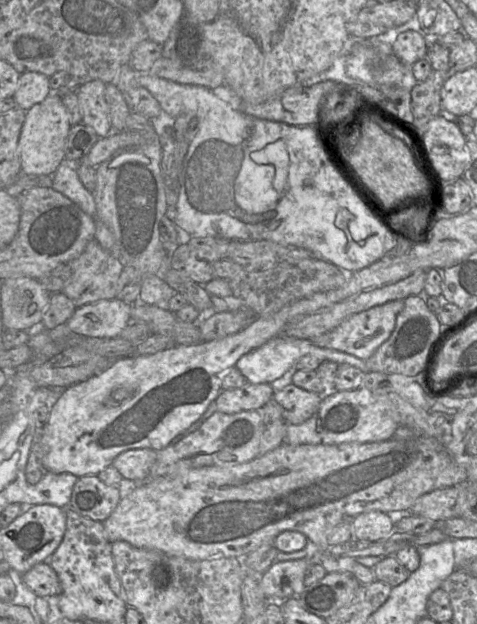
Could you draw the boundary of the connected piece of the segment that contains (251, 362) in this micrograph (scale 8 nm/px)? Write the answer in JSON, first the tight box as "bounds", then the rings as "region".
{"bounds":[236,336,370,384],"region":[[[285,336],[275,337],[262,346],[243,355],[236,363],[236,367],[251,384],[269,383],[279,379],[287,370],[289,370],[298,359],[306,355],[315,357],[321,362],[332,361],[340,364],[348,364],[360,369],[364,373],[370,372],[365,360],[342,351],[334,350],[330,347],[317,347],[309,340],[289,338]]]}

